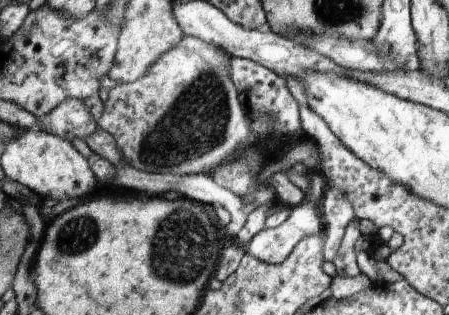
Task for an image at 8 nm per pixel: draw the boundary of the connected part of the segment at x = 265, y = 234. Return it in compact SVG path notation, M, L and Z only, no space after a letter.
M320 171L318 175L312 176L311 193L306 194L305 201L292 210L290 216L277 227L265 228L261 230L248 244L246 252L250 253L258 260L272 263L282 264L289 256L299 242L306 237L325 234L324 218L322 217L321 202L328 190L328 184L325 176Z

